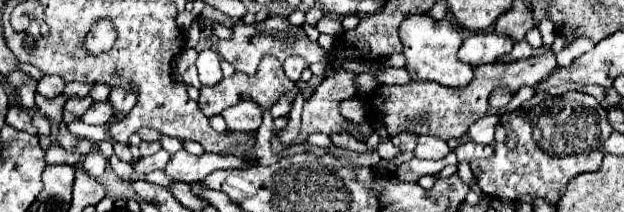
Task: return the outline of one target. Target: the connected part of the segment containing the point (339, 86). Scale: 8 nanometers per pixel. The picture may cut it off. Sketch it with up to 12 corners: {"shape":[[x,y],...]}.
{"shape":[[337,69],[305,101],[300,144],[311,133],[345,133],[339,103],[355,75]]}

